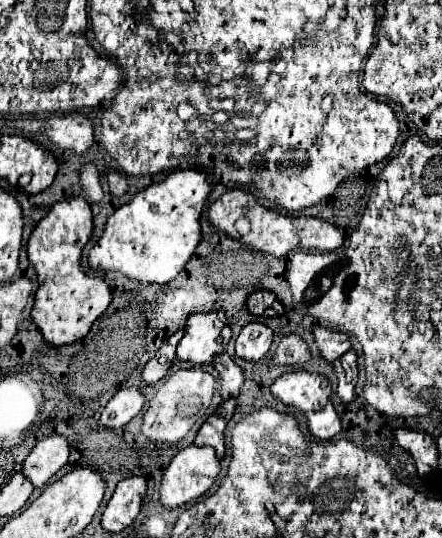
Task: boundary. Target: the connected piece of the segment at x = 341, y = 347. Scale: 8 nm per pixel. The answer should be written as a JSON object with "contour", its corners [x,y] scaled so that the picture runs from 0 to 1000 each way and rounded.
{"contour":[[[715,608],[710,612],[710,630],[715,630],[715,641],[719,641],[729,664],[747,675],[760,671],[765,664],[774,664],[796,645],[787,623],[774,619],[774,615],[760,615],[760,612]]]}

